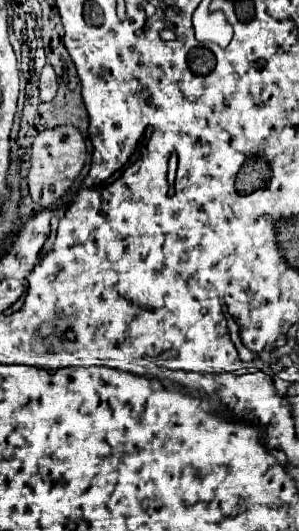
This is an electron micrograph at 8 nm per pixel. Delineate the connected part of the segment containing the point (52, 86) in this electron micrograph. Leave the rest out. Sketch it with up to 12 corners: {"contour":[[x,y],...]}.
{"contour":[[46,65],[40,75],[40,91],[58,91],[54,69]]}

